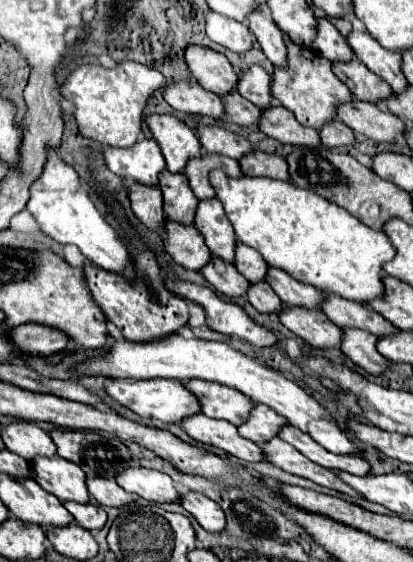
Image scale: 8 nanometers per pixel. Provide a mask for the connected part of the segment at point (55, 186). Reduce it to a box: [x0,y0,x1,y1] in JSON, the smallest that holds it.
[27,147,133,279]

